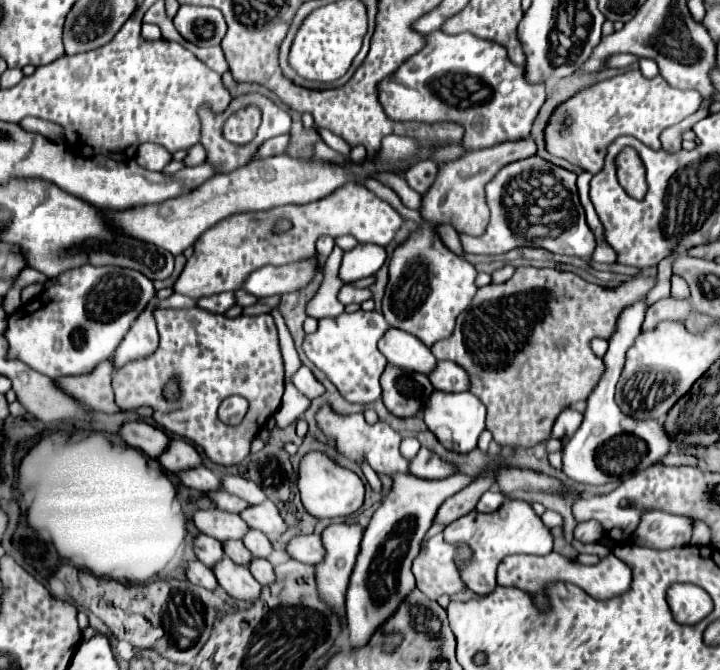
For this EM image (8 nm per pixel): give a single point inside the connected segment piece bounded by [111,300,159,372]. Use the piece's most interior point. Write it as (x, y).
(142, 339)

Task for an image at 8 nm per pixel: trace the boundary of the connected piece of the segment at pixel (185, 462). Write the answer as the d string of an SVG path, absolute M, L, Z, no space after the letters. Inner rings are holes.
M171 440L169 448L159 456L159 462L163 468L167 468L171 472L183 472L189 468L203 466L199 452L185 440Z

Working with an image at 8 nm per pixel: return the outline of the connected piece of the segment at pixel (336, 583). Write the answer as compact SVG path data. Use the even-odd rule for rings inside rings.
M331 524L323 530L323 544L327 550L327 556L321 564L317 564L317 586L319 586L319 596L327 604L331 604L337 612L345 612L345 590L349 586L349 576L353 570L353 564L359 554L359 542L363 538L363 528L357 524Z

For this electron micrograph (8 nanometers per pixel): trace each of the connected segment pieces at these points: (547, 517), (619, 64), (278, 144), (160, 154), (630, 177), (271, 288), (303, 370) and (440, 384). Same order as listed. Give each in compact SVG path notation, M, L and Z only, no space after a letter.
M545 510L543 516L541 516L541 520L543 520L543 524L545 524L547 528L563 526L563 518L561 518L561 514L559 514L559 512L553 512L553 510Z
M617 54L617 56L611 56L609 60L609 68L627 68L631 64L635 64L639 58L633 56L633 54Z
M277 136L277 138L271 138L267 142L263 142L259 146L259 150L255 152L253 160L261 160L261 158L269 158L269 156L275 156L275 154L283 154L285 152L285 146L289 142L289 136Z
M145 143L138 147L136 162L151 171L162 171L172 160L172 155L162 146Z
M625 148L615 161L619 184L633 196L643 198L647 190L646 174L637 152L633 148Z
M315 258L285 264L285 266L263 266L245 278L241 290L257 298L267 298L273 294L281 296L285 292L303 288L313 278L315 270L317 270Z
M301 366L293 376L291 376L291 384L305 394L307 398L317 398L325 392L325 388L315 380L315 376L311 374L311 370L307 366Z
M439 362L437 368L429 374L431 384L443 392L467 392L469 390L469 374L455 362Z

